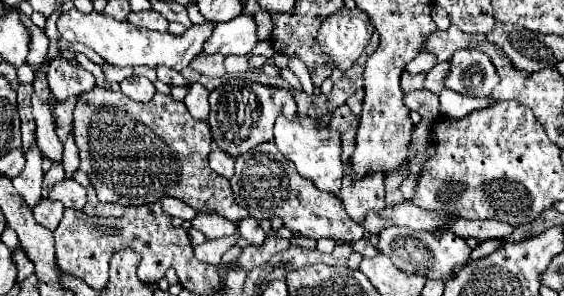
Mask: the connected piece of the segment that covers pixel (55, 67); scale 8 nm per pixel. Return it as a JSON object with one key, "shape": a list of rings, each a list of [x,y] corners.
{"shape":[[[57,57],[51,61],[47,71],[47,81],[53,99],[65,101],[71,95],[81,95],[95,87],[95,77],[85,71],[79,63],[69,61],[65,57]]]}

